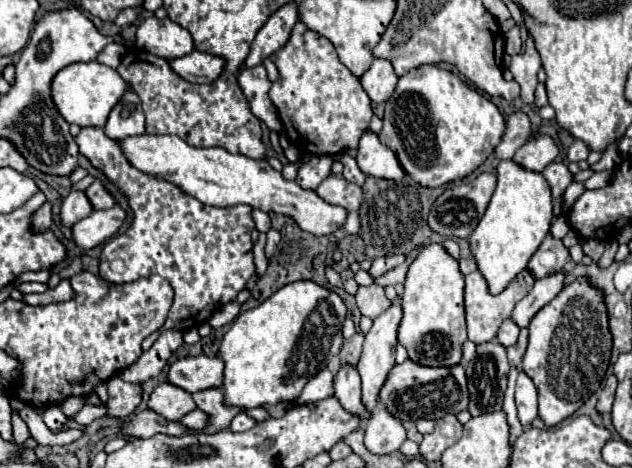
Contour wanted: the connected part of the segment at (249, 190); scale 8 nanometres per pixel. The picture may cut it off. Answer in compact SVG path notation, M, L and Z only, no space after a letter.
M136 135L136 137L126 137L122 141L118 141L122 147L124 157L128 159L128 163L132 167L136 167L138 171L158 177L158 179L166 179L170 183L174 183L176 187L180 187L184 193L196 197L198 201L202 201L204 205L214 205L214 207L230 207L230 205L238 205L238 203L246 203L254 209L260 211L274 211L274 213L284 213L294 217L294 221L308 233L314 235L332 235L338 227L344 225L346 221L346 209L342 207L334 207L322 199L318 199L318 195L314 195L314 191L306 191L302 189L296 181L286 181L278 171L274 171L268 161L264 159L250 159L246 155L232 155L222 147L212 147L212 149L198 149L198 147L190 147L188 143L184 143L178 135Z

